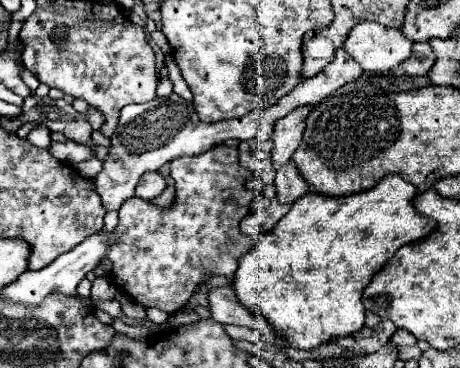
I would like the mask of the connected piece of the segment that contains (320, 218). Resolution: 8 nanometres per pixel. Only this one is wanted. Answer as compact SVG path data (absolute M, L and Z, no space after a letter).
M384 176L376 188L352 196L326 198L314 192L304 194L292 204L280 224L276 224L272 232L260 236L254 248L238 260L232 284L238 302L252 314L264 316L272 324L276 336L292 348L312 350L336 338L356 334L364 326L362 290L370 284L372 276L382 270L398 248L424 238L436 228L434 220L428 220L414 210L412 198L416 192L418 190L400 180L400 176Z

